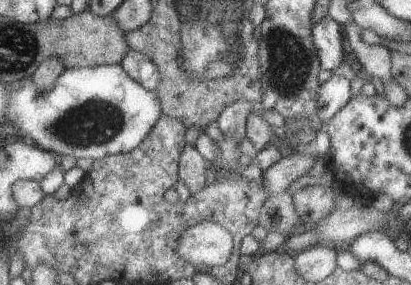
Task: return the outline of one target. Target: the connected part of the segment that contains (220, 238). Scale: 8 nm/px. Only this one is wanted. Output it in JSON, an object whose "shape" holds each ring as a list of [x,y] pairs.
{"shape":[[[218,221],[198,223],[180,236],[176,252],[196,267],[224,265],[235,249],[233,234]]]}

